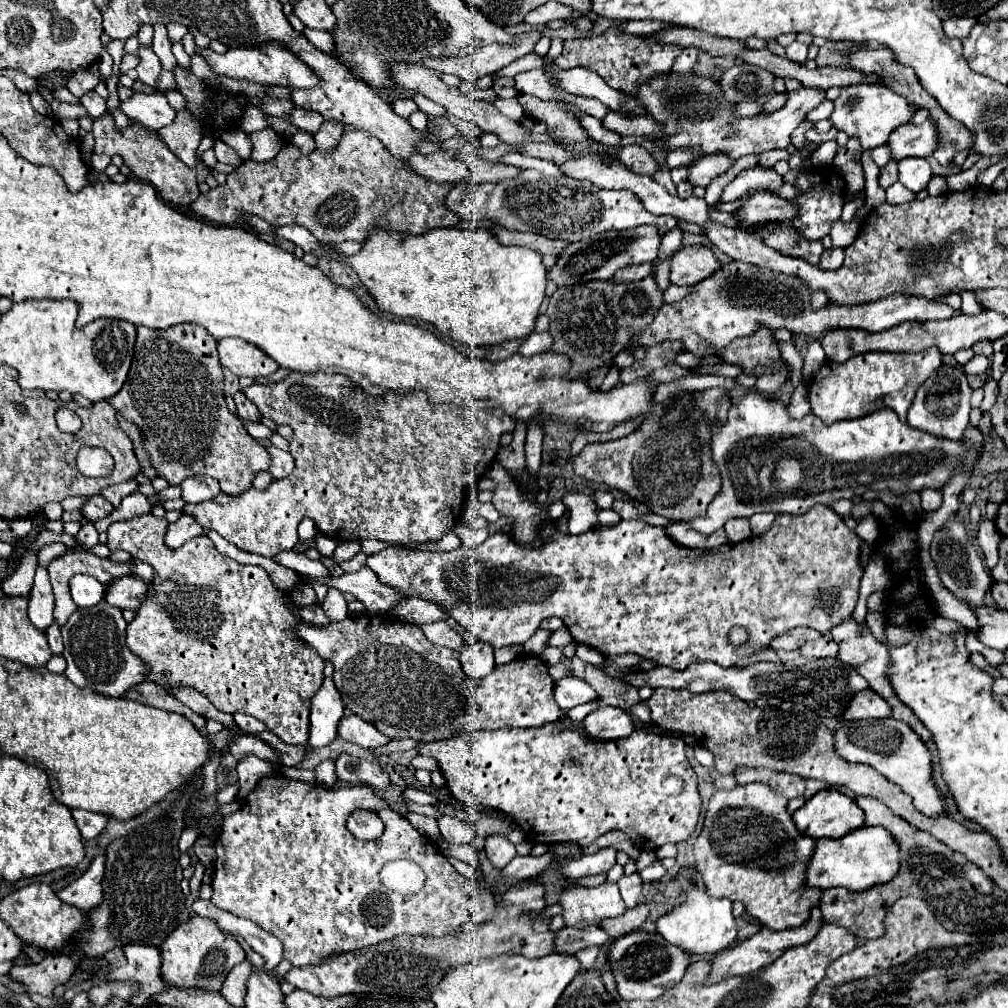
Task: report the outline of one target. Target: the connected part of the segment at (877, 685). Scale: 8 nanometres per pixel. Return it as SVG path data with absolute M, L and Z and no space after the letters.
M852 617L846 619L844 623L840 623L838 627L834 627L834 629L832 629L832 637L834 637L836 643L840 645L838 657L840 657L844 663L852 665L852 667L872 685L872 689L874 689L882 699L888 701L888 705L892 707L892 717L898 719L898 721L908 723L926 743L932 743L932 735L928 733L928 729L924 729L924 725L920 725L920 719L894 695L892 685L888 685L888 649L886 649L880 641L876 641L868 629L860 627Z

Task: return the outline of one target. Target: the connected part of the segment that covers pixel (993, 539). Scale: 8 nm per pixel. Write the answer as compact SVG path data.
M984 519L980 523L980 527L978 527L976 539L978 539L978 545L980 545L982 553L984 553L984 565L988 569L994 569L996 563L998 563L998 543L1002 539L998 529L994 527L994 521Z

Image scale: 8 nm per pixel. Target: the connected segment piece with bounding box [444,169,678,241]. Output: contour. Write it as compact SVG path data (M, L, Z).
M534 169L522 171L512 181L502 181L494 185L478 183L458 183L446 197L446 207L466 221L494 221L506 229L530 231L546 235L552 239L582 241L598 233L616 229L632 229L638 225L658 225L662 233L678 225L674 217L656 217L636 201L634 193L606 191L598 189L590 181L580 181L572 177L546 177Z

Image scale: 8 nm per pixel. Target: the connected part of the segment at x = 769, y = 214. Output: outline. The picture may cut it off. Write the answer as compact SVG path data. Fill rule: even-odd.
M752 191L744 205L740 205L736 213L744 213L744 221L750 221L752 225L758 225L762 221L772 221L772 219L792 219L796 217L796 205L792 205L792 201L786 201L782 197L778 197L776 193L768 193L768 191Z

